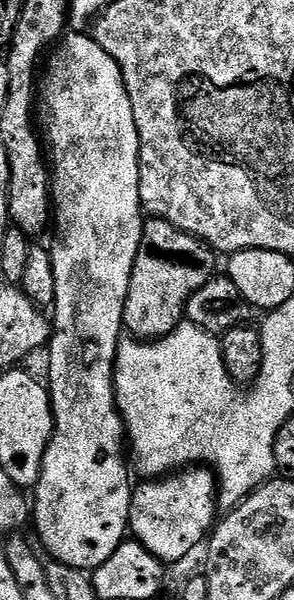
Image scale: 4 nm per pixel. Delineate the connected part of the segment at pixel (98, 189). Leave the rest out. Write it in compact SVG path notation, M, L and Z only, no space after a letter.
M90 34L70 35L64 36L49 55L51 57L46 69L44 66L39 83L39 103L40 106L41 103L45 106L47 113L47 127L43 129L43 133L47 138L47 157L52 162L51 217L55 222L55 229L57 225L58 231L61 232L61 238L54 243L53 249L51 248L53 270L55 271L55 300L51 309L53 334L50 336L47 346L47 354L49 353L47 388L53 402L53 438L49 440L49 446L44 455L43 471L35 490L37 498L32 498L31 501L31 521L34 526L37 524L37 533L41 536L46 551L54 557L54 562L67 565L70 569L92 571L103 563L107 563L107 559L111 559L111 555L115 555L115 551L120 547L122 541L126 540L129 533L129 508L133 502L134 486L129 485L130 466L127 464L125 422L121 420L121 412L117 410L115 366L117 363L117 346L123 337L125 300L127 299L127 291L131 287L131 275L135 267L137 252L141 246L141 234L143 232L143 206L141 204L141 192L139 191L141 140L135 123L134 108L131 105L130 95L127 93L125 80L122 77L122 69Z

